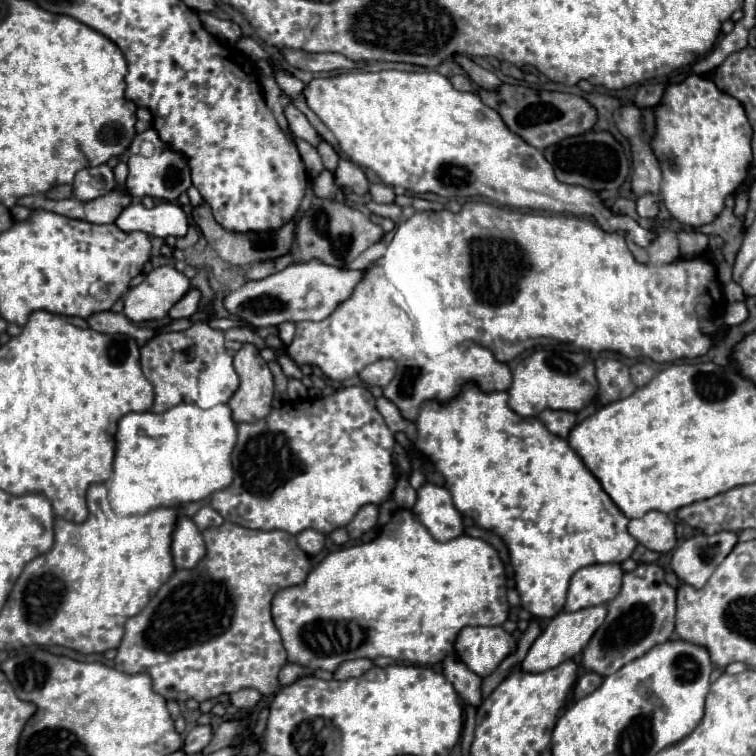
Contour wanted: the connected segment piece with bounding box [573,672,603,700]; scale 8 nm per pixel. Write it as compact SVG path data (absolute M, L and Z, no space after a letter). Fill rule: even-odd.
M589 672L589 674L583 674L583 676L577 680L577 684L575 684L573 698L575 698L575 700L579 700L579 698L587 696L589 692L597 690L597 688L601 686L601 680L603 680L603 678L601 678L599 674L593 674L593 672Z

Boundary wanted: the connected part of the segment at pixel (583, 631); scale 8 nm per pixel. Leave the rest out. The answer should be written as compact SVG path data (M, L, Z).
M607 604L583 608L577 612L559 612L555 618L551 618L547 622L547 626L543 628L541 636L533 642L533 646L521 666L527 672L545 672L545 668L555 668L557 664L571 660L573 656L577 656L585 648L585 644L591 640L595 630L603 624L605 616L607 616Z

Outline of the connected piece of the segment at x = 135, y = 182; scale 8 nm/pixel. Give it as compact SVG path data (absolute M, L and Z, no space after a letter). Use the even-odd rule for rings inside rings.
M147 128L145 132L137 134L129 146L129 154L131 154L129 162L127 162L129 176L125 182L125 190L131 196L137 196L137 198L153 196L153 198L175 202L179 198L179 194L185 192L193 184L191 172L187 166L187 158L181 152L171 150L171 146L159 138L155 128Z

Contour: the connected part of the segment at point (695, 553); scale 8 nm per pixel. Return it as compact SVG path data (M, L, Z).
M717 532L713 536L697 534L681 542L671 558L671 568L679 576L679 580L691 584L693 588L701 588L715 568L729 556L733 546L737 544L735 532Z

